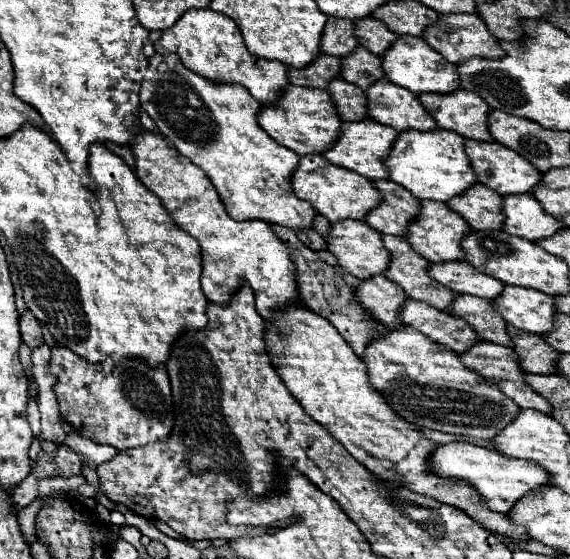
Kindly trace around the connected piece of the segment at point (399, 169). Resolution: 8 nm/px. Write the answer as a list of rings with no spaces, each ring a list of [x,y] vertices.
[[[443,128],[431,132],[407,130],[399,134],[385,166],[389,168],[389,178],[419,200],[449,202],[453,196],[459,196],[477,184],[477,174],[471,170],[471,160],[465,152],[465,138]]]

